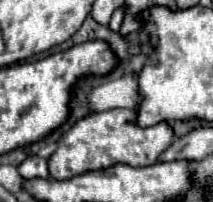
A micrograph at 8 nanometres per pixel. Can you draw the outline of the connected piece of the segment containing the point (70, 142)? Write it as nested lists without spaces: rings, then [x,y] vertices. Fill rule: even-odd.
[[[110,109],[80,119],[68,133],[60,137],[58,149],[48,161],[50,175],[58,181],[64,181],[88,171],[108,169],[116,163],[126,163],[130,167],[154,165],[160,153],[172,145],[174,129],[168,121],[160,121],[152,127],[140,127],[136,125],[136,117],[136,109]]]

